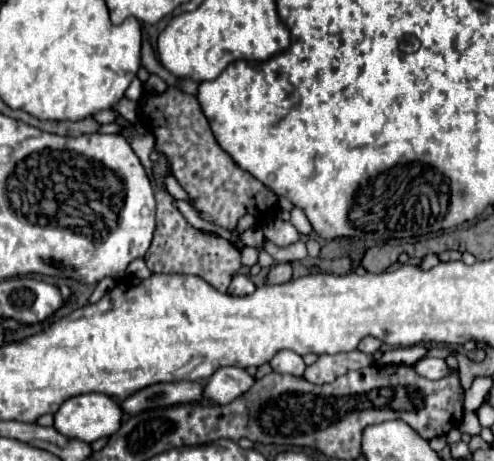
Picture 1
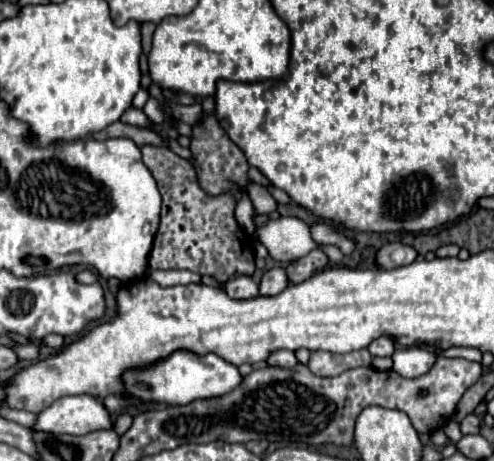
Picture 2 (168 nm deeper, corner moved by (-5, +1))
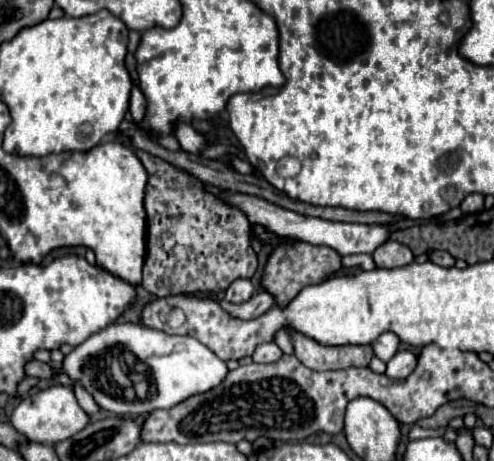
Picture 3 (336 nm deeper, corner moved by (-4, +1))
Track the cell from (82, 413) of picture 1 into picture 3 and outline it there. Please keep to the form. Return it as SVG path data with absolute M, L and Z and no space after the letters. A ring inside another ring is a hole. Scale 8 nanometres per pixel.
M53 385L45 391L21 399L21 403L15 407L11 415L11 425L17 431L21 431L21 435L25 435L29 441L47 443L47 445L53 445L61 439L69 439L69 435L75 435L87 423L89 423L89 415L79 407L73 389L63 385Z

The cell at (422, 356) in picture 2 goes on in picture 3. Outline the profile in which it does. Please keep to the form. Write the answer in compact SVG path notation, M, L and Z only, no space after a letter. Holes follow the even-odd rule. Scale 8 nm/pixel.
M397 351L387 363L385 375L391 379L405 379L413 373L413 367L417 367L417 355L413 355L411 351Z

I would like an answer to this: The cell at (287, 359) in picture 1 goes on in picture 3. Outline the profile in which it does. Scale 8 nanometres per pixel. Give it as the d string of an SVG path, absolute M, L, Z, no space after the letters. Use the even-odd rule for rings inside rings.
M261 343L253 353L255 363L277 363L277 359L281 357L283 357L283 351L275 343Z

